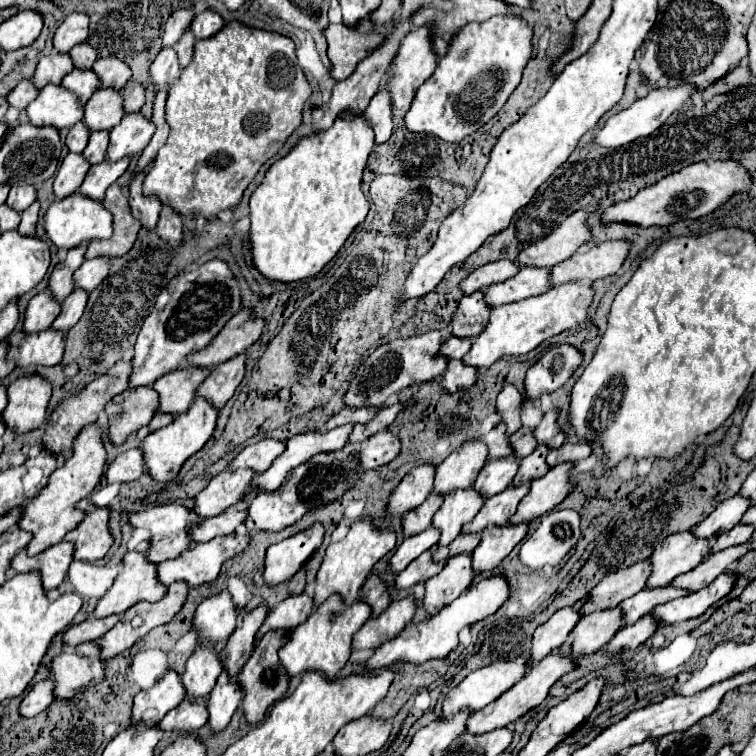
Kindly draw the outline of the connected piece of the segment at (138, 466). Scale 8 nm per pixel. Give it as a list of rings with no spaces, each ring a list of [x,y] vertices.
[[[130,448],[122,452],[106,470],[106,480],[112,482],[130,482],[138,480],[144,474],[144,452],[140,448]]]

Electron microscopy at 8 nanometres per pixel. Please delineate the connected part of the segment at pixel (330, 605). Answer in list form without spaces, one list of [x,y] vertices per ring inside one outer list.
[[[338,596],[328,598],[324,606],[312,610],[312,614],[304,624],[294,628],[290,640],[280,648],[278,656],[288,676],[304,672],[320,672],[324,678],[334,680],[350,658],[350,642],[354,632],[360,626],[364,626],[368,618],[370,618],[370,606],[366,602],[354,602],[352,606],[344,606]]]

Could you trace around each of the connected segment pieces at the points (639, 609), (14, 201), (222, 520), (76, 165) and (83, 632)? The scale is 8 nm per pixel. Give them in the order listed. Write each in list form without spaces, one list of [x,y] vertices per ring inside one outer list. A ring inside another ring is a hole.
[[[664,586],[664,588],[654,588],[648,590],[644,588],[642,592],[638,592],[636,596],[620,602],[620,610],[622,610],[622,622],[624,626],[632,626],[634,622],[638,622],[642,616],[650,614],[656,606],[670,602],[678,596],[684,596],[684,590],[680,588],[672,588],[672,586]]]
[[[16,186],[16,188],[10,188],[6,204],[8,204],[8,208],[12,208],[16,212],[24,212],[34,200],[36,200],[36,188]]]
[[[240,502],[228,508],[228,512],[222,512],[220,516],[214,516],[214,518],[206,518],[204,524],[200,524],[198,528],[192,528],[192,540],[196,544],[196,542],[208,542],[216,536],[234,534],[236,530],[242,528],[246,518],[248,518],[248,502]]]
[[[68,154],[64,158],[60,170],[56,172],[56,178],[54,178],[54,194],[56,194],[56,198],[62,200],[62,198],[74,194],[80,188],[88,168],[90,168],[90,164],[82,156]]]
[[[118,614],[106,616],[106,618],[88,618],[82,624],[74,624],[64,632],[64,642],[70,646],[76,646],[80,642],[88,640],[98,640],[102,638],[112,626],[116,626],[120,620]]]

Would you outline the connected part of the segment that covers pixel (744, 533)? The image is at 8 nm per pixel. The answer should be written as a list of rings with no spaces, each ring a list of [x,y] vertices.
[[[738,524],[738,526],[734,526],[732,530],[720,534],[720,536],[714,540],[712,552],[720,552],[720,550],[726,550],[726,548],[730,548],[730,546],[740,546],[740,544],[744,544],[744,542],[750,540],[752,532],[754,532],[752,526]]]

